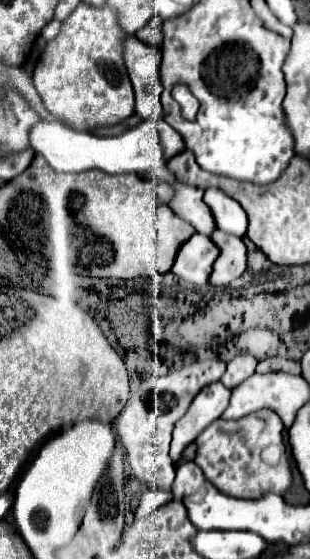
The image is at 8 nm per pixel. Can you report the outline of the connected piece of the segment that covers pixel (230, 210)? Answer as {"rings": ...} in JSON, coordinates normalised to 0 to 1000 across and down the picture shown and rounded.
{"rings":[[[674,336],[661,340],[655,361],[674,369],[700,411],[719,411],[732,419],[752,422],[790,422],[797,415],[797,383],[777,372],[777,365],[765,365],[752,354],[739,354],[719,340],[706,336]]]}

